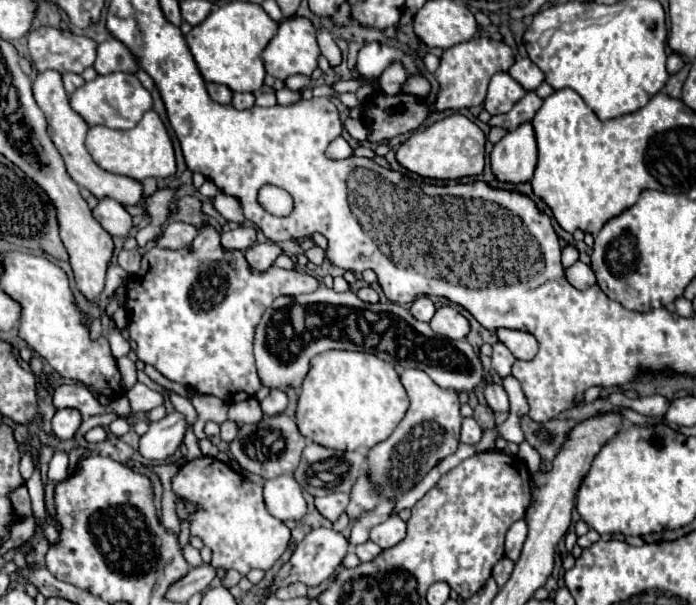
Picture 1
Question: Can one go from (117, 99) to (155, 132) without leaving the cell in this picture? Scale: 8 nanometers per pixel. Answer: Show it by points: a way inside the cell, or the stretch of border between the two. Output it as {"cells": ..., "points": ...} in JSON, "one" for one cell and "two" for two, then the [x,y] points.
{"cells":"two","points":[[90,128],[102,125],[109,127],[109,129],[129,130],[138,125],[144,114],[152,109]]}

